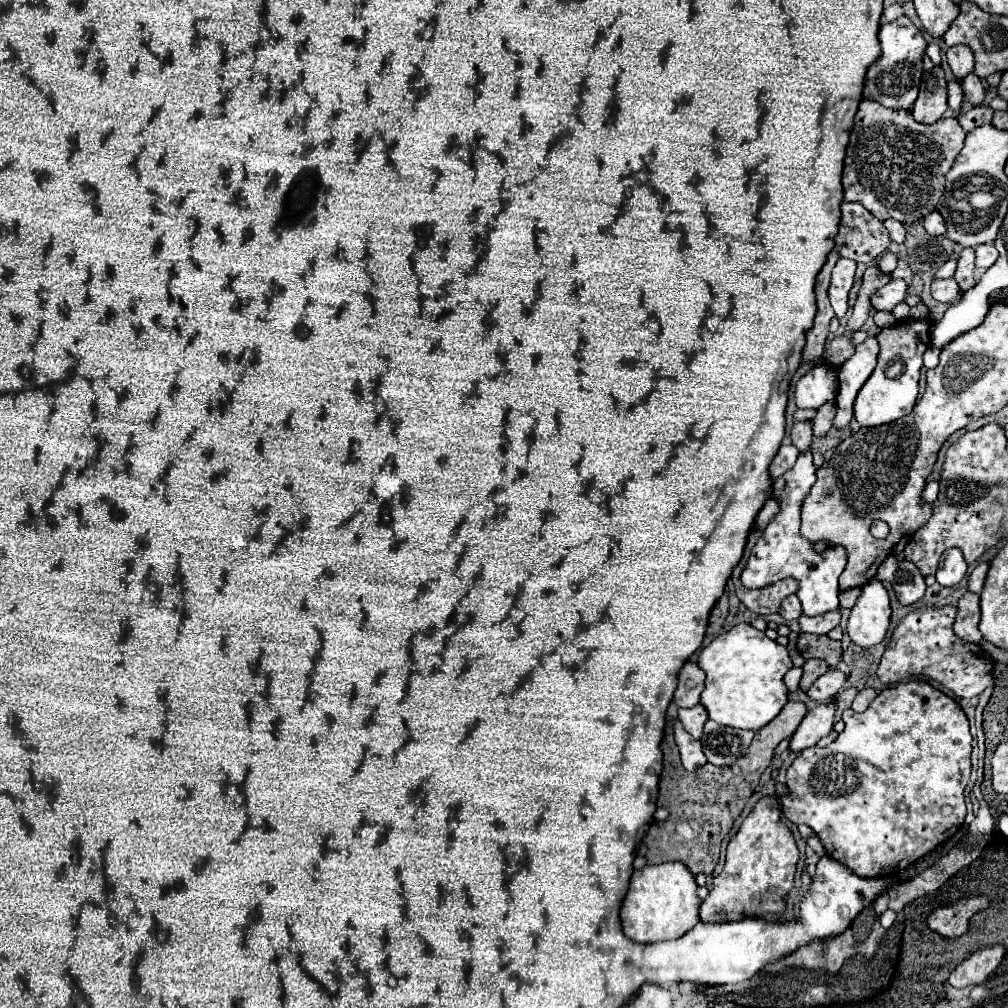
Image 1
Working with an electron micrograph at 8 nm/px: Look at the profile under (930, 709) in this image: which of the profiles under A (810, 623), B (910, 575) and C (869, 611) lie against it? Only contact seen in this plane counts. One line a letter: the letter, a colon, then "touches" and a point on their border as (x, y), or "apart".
A: apart
B: apart
C: apart

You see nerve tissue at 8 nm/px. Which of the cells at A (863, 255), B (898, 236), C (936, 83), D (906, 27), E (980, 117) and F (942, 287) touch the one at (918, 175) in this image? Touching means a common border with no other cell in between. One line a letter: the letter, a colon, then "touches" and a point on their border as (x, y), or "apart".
A: touches (864, 207)
B: touches (895, 220)
C: touches (923, 123)
D: touches (884, 106)
E: touches (960, 126)
F: apart

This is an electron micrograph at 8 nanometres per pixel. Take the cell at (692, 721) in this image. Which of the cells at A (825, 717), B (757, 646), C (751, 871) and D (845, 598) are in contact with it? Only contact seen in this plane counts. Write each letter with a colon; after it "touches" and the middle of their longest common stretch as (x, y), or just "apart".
A: apart
B: touches (704, 709)
C: apart
D: apart

